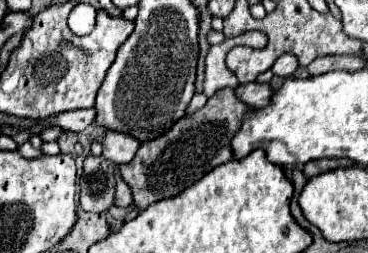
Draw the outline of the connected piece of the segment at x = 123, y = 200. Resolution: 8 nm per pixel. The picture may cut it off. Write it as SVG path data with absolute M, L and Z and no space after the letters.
M117 178L117 190L115 190L115 206L131 206L131 190L123 178Z

